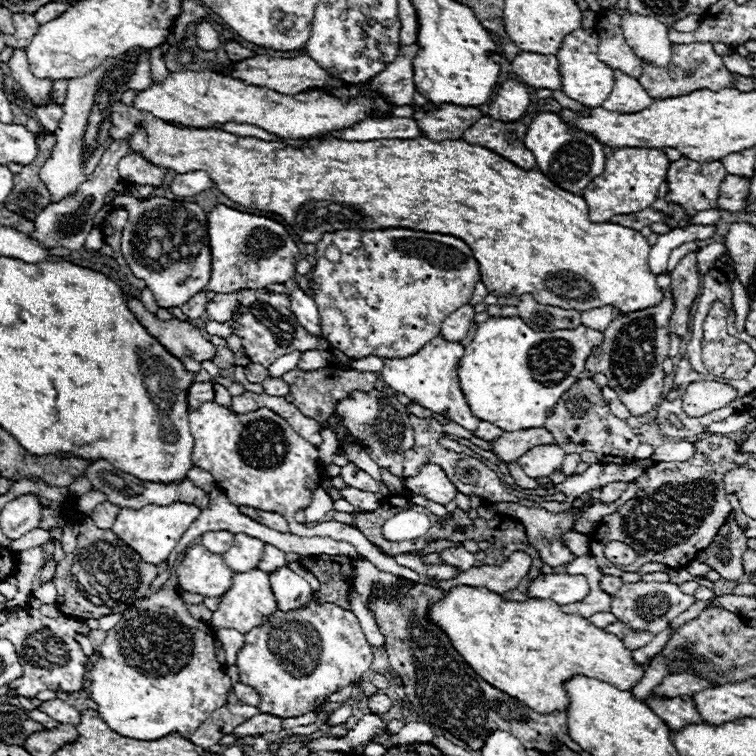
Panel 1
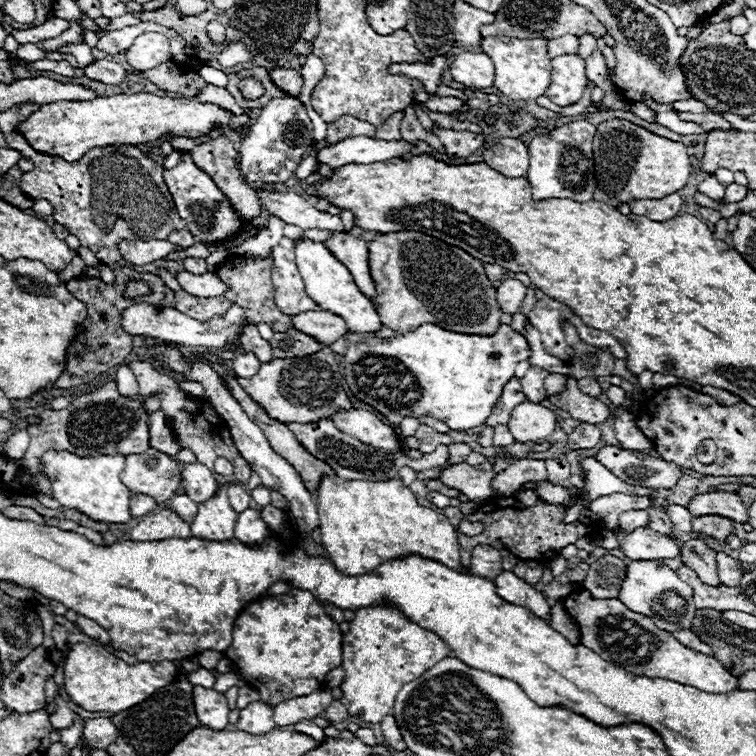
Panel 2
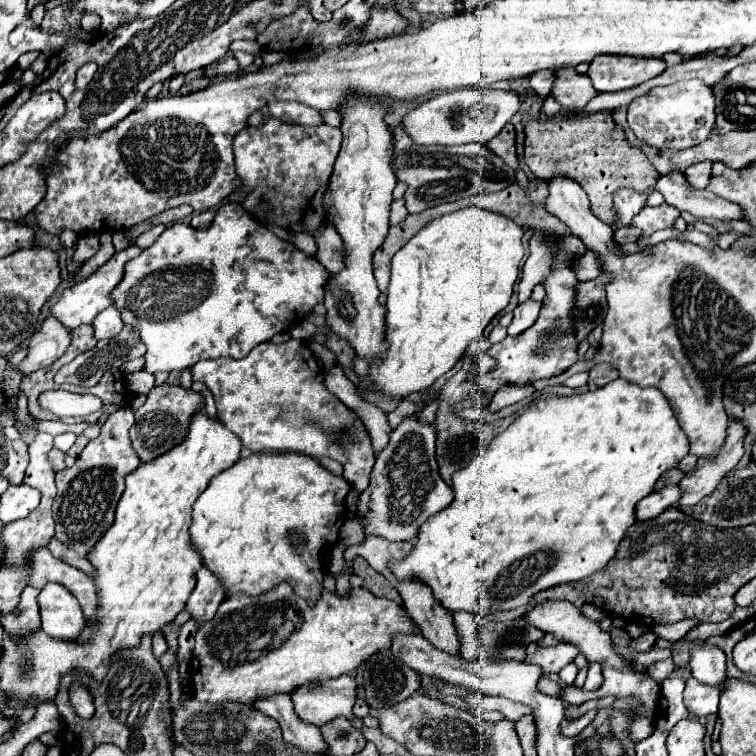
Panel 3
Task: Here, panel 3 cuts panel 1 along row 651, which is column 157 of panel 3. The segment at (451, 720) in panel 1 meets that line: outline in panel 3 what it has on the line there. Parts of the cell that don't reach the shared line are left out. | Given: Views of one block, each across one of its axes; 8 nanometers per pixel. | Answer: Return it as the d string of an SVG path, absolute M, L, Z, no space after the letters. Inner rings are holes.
M162 384L162 386L154 386L148 392L146 402L134 412L134 426L130 428L130 440L134 450L138 452L142 462L150 462L156 456L160 456L162 452L168 452L170 448L174 448L176 444L182 442L182 436L186 436L186 428L190 424L190 416L198 410L204 408L204 396L194 392L192 388L186 390L182 386L174 386L174 384Z

